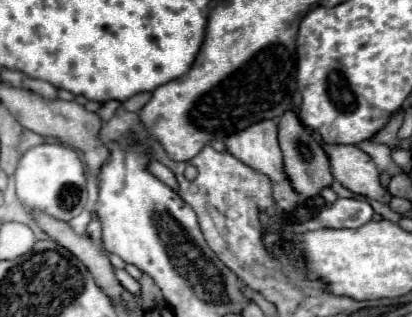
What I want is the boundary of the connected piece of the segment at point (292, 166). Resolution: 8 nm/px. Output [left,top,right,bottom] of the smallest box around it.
[279,112,331,198]

